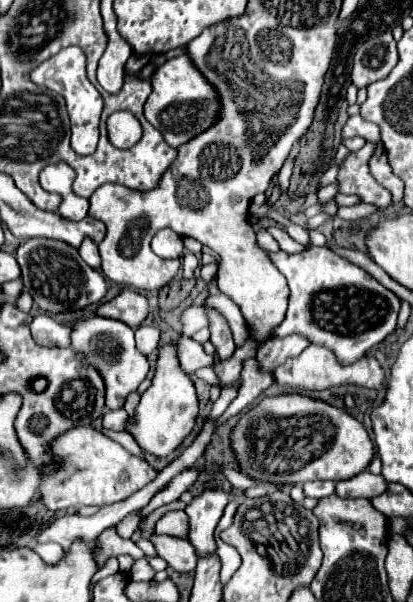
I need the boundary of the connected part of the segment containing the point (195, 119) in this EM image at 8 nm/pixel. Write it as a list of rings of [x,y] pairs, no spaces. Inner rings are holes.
[[[187,54],[175,56],[159,66],[151,76],[153,92],[145,102],[145,118],[163,134],[169,146],[177,148],[191,140],[193,136],[207,130],[219,112],[219,100],[213,86],[193,68]]]

